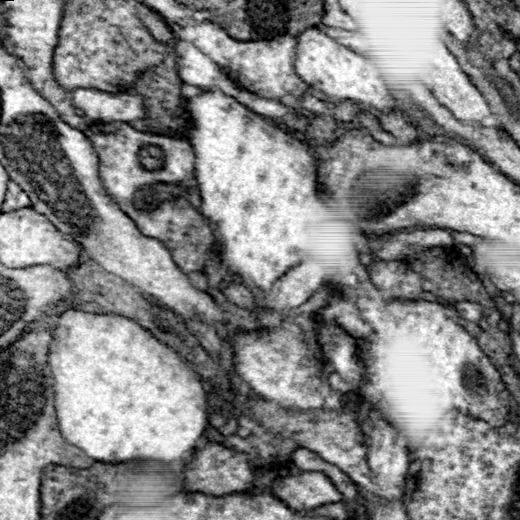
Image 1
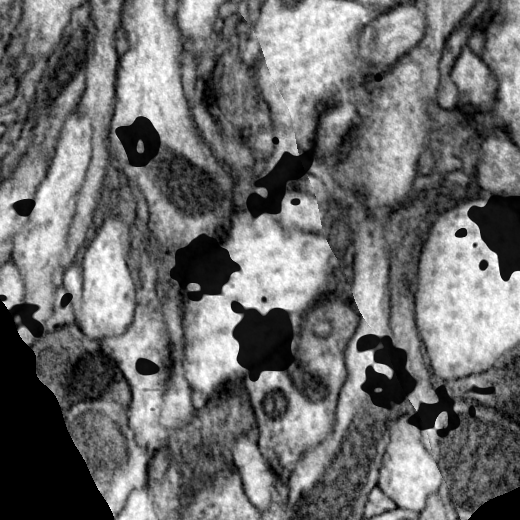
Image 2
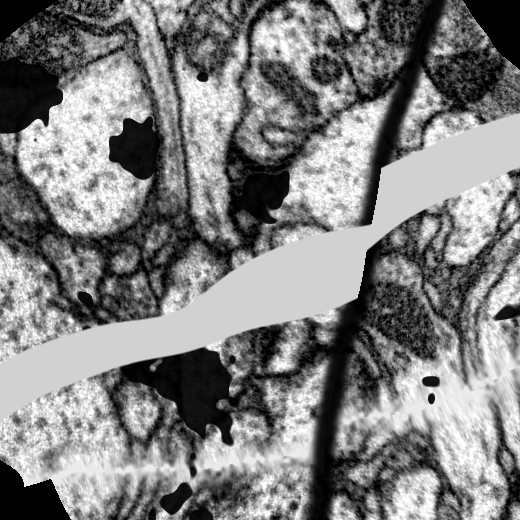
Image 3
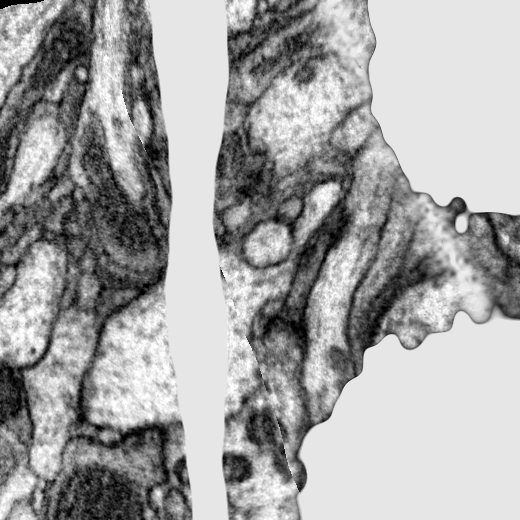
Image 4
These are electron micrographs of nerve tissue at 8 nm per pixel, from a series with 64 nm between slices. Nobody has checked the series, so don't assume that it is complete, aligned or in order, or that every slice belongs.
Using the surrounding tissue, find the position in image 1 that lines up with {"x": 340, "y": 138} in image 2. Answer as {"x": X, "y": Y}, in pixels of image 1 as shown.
{"x": 323, "y": 344}

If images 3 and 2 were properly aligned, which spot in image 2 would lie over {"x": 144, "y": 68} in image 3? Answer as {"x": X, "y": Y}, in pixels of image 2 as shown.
{"x": 423, "y": 359}

